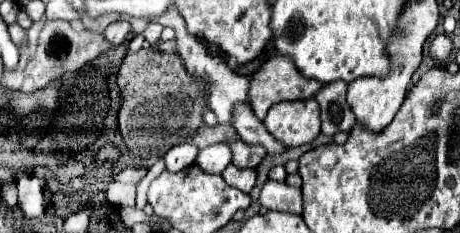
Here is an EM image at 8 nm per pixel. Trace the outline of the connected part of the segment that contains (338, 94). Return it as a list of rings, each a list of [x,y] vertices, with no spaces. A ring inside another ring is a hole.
[[[331,82],[321,88],[315,100],[321,106],[321,132],[333,138],[337,132],[347,132],[355,126],[353,112],[345,100],[347,96],[347,82]]]

